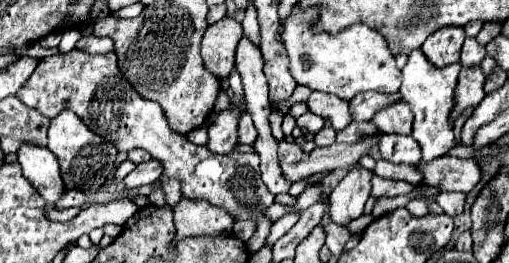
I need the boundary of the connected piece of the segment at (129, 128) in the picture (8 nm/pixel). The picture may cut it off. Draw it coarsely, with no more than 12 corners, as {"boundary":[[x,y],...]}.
{"boundary":[[116,54],[38,62],[18,98],[144,148],[234,220],[270,228],[256,154],[212,154],[132,90]]}

